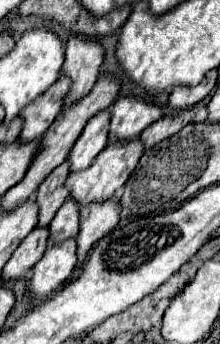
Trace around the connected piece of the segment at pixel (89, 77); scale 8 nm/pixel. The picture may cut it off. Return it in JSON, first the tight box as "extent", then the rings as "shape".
{"extent":[61,37,105,109],"shape":[[[69,37],[61,75],[71,79],[71,87],[63,99],[63,109],[71,107],[75,101],[83,99],[89,89],[93,89],[99,65],[103,63],[103,53],[105,51],[99,43],[87,41],[83,37]]]}

